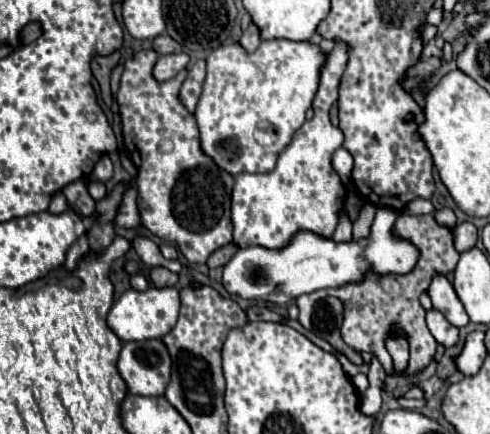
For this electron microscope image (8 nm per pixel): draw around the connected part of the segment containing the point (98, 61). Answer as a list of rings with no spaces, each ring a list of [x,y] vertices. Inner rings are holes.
[[[114,51],[110,55],[96,55],[92,59],[92,73],[100,83],[100,91],[102,91],[102,99],[106,105],[112,105],[112,91],[110,91],[110,71],[114,69],[114,65],[118,63],[120,53]]]

